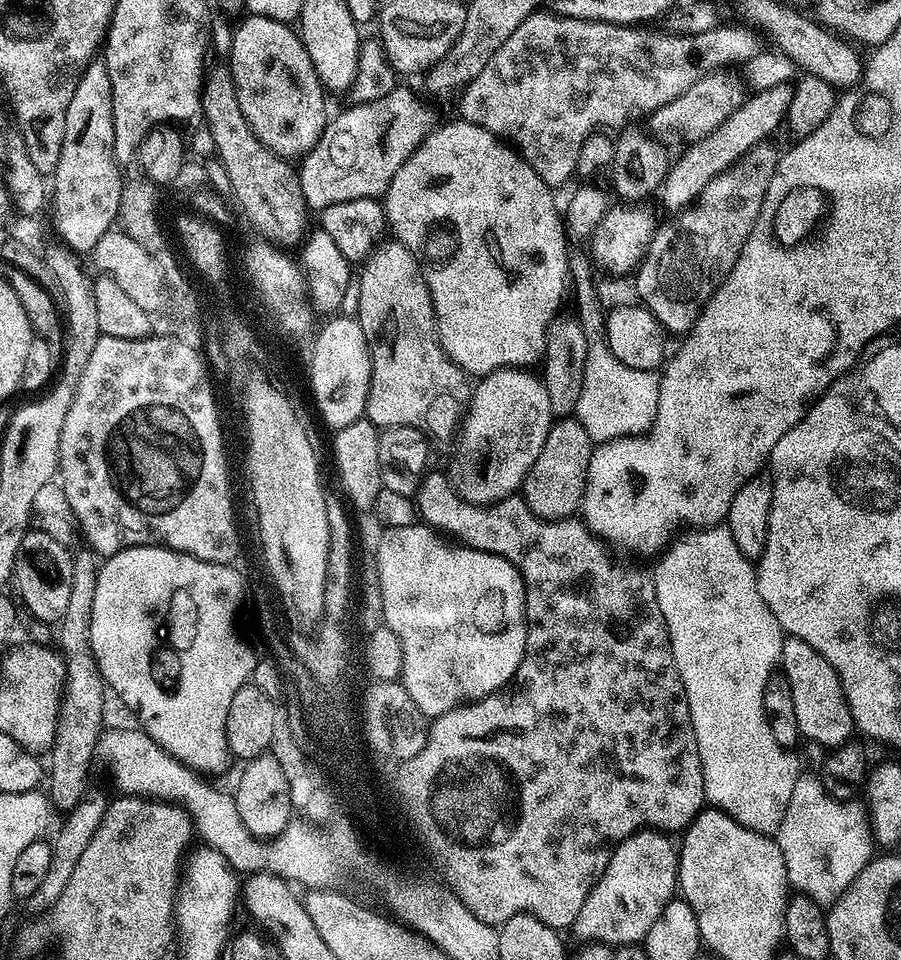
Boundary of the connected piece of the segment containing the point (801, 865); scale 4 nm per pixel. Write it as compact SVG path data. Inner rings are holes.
M801 774L798 782L794 782L794 794L790 794L790 806L786 806L786 814L782 818L779 830L774 833L774 839L778 847L782 850L782 858L786 862L786 874L788 875L789 885L793 889L798 890L799 895L809 896L815 904L821 906L830 906L833 904L841 894L848 889L850 882L854 882L854 878L858 878L861 870L868 865L869 860L873 859L874 851L872 852L872 842L874 843L874 835L872 832L872 825L870 823L870 816L866 811L865 805L852 804L856 802L845 802L837 800L835 796L831 796L824 788L823 779L817 778L816 780L808 774Z

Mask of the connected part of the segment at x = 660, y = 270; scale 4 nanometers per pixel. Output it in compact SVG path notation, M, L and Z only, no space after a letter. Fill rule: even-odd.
M772 142L754 146L741 160L737 160L722 174L714 177L691 206L673 215L669 224L661 223L657 227L656 233L652 235L652 241L648 244L648 251L644 253L640 267L634 273L634 283L637 286L639 303L656 315L665 333L689 332L703 312L708 299L716 293L718 285L730 274L734 262L738 262L738 254L762 210L770 178L774 178L774 170L779 161L780 152Z

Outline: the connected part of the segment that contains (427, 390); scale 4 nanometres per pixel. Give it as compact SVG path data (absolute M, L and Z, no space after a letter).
M388 238L376 244L361 268L364 269L358 272L361 290L354 318L362 326L362 334L366 334L368 353L372 359L367 419L381 430L410 426L433 441L451 441L468 407L470 380L444 353L444 347L436 339L436 315L420 264L407 246L395 238Z

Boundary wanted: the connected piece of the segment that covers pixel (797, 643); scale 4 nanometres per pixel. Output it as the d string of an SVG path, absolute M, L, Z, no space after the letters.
M788 636L782 646L779 667L790 682L790 691L794 698L794 715L798 717L798 730L805 741L813 740L821 744L824 750L831 750L839 744L847 744L853 739L854 725L850 706L844 697L838 674L810 642L797 636Z

